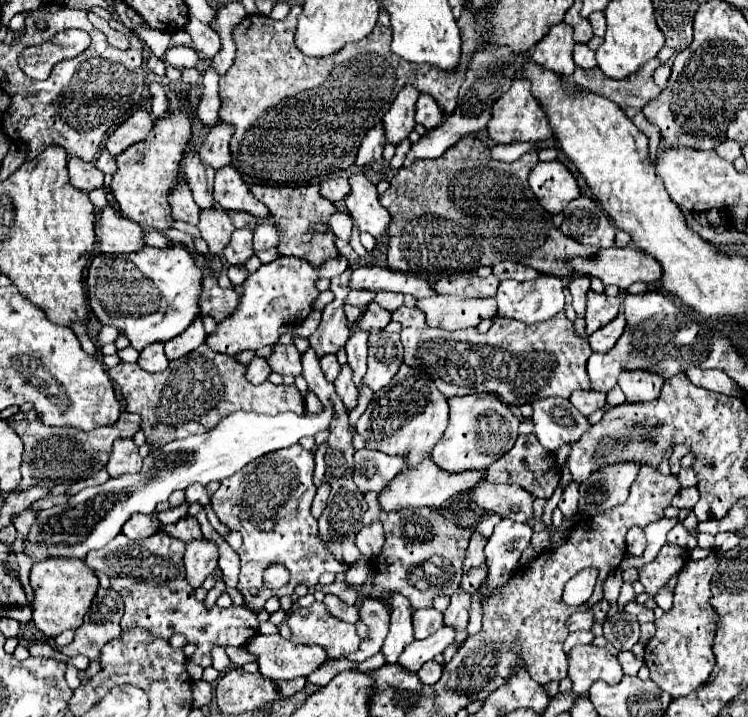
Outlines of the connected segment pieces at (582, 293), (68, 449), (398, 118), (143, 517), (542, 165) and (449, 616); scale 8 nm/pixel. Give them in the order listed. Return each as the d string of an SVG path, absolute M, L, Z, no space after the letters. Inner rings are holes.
M573 278L569 284L569 292L573 296L573 308L579 316L579 322L585 316L585 300L587 300L587 292L589 292L589 278Z
M121 412L119 420L115 424L101 426L91 432L85 432L79 428L47 426L41 420L17 422L17 424L13 424L13 430L15 428L25 444L25 452L23 452L25 460L21 464L23 478L19 482L19 490L25 490L31 486L55 486L55 484L65 484L65 482L75 482L75 480L87 478L91 472L95 472L107 464L111 446L117 438L133 438L133 434L141 428L141 418L137 418L137 414L131 414L131 412Z
M407 84L391 104L389 112L383 116L383 126L387 140L399 144L409 132L415 128L415 102L419 98L419 90Z
M133 514L123 526L123 534L131 540L141 540L151 536L157 528L161 528L161 522L155 514Z
M557 160L539 162L529 174L529 186L549 214L561 214L581 194L573 174Z
M459 588L453 596L451 596L451 604L449 608L443 612L445 616L445 626L455 626L459 636L457 636L457 644L465 642L467 638L467 620L469 620L469 592L465 592L463 588Z

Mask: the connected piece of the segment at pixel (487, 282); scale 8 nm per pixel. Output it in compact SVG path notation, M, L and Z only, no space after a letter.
M458 272L455 276L442 276L431 286L437 294L453 294L461 298L485 298L495 296L499 280L491 274L487 278L477 276L475 272Z

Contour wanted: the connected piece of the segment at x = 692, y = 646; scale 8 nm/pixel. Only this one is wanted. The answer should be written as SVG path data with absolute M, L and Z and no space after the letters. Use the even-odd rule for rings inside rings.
M713 550L707 558L689 562L677 580L673 606L659 620L655 620L657 634L651 638L645 650L645 662L651 670L651 680L673 698L687 696L707 682L715 666L713 640L717 630L717 612L709 604L711 600L711 580L723 558L721 550Z

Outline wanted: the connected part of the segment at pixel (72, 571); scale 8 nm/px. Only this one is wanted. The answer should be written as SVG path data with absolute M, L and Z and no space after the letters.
M45 558L41 562L35 562L29 580L35 590L33 622L37 630L41 630L47 638L55 638L65 630L79 628L99 588L99 578L95 576L95 570L79 558Z

